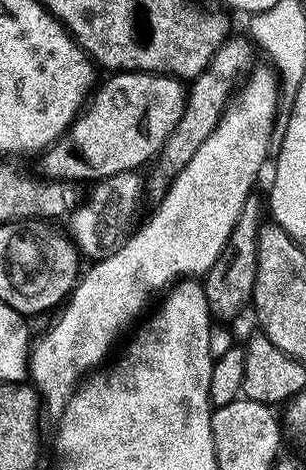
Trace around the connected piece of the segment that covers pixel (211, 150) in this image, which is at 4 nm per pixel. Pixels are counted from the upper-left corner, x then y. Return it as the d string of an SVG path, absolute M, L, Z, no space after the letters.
M256 66L224 111L223 122L216 127L213 137L209 137L209 141L197 149L197 157L189 161L187 168L174 176L172 183L175 184L168 189L159 212L128 243L126 240L114 254L92 266L95 268L82 276L79 286L62 308L63 319L57 320L55 328L40 343L38 340L34 344L29 360L30 382L39 392L46 410L48 407L55 417L62 416L84 380L112 358L111 350L115 342L122 337L123 330L146 309L147 302L154 295L162 296L172 285L188 277L206 277L213 265L217 265L229 237L233 237L233 229L237 229L237 221L241 221L245 205L253 198L254 191L251 190L255 183L260 182L258 174L269 157L280 102L280 76L271 67Z

